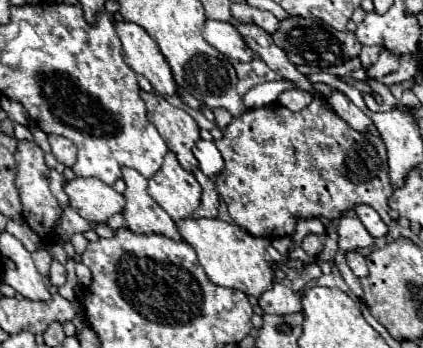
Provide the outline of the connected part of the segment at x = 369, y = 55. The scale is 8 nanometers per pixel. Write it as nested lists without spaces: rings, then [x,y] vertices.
[[[369,46],[369,48],[363,48],[363,50],[361,50],[361,54],[359,54],[359,58],[361,58],[361,66],[363,66],[363,68],[367,68],[369,64],[377,62],[377,56],[379,56],[379,52],[381,52],[381,50],[383,50],[381,46]]]

